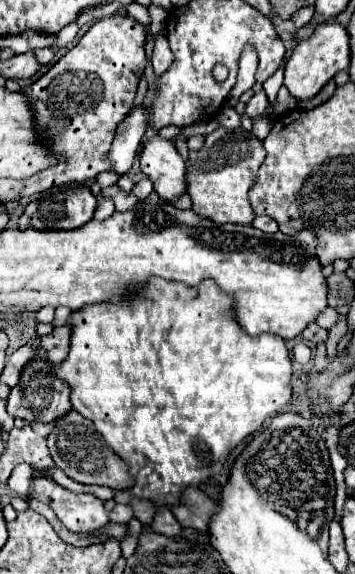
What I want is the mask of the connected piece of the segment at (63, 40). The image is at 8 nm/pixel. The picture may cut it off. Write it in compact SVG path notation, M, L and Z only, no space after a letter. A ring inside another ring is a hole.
M76 22L68 24L66 28L62 28L62 30L54 36L54 44L56 44L56 48L64 48L66 44L70 44L70 42L76 38L76 34L78 34L78 24L76 24Z

